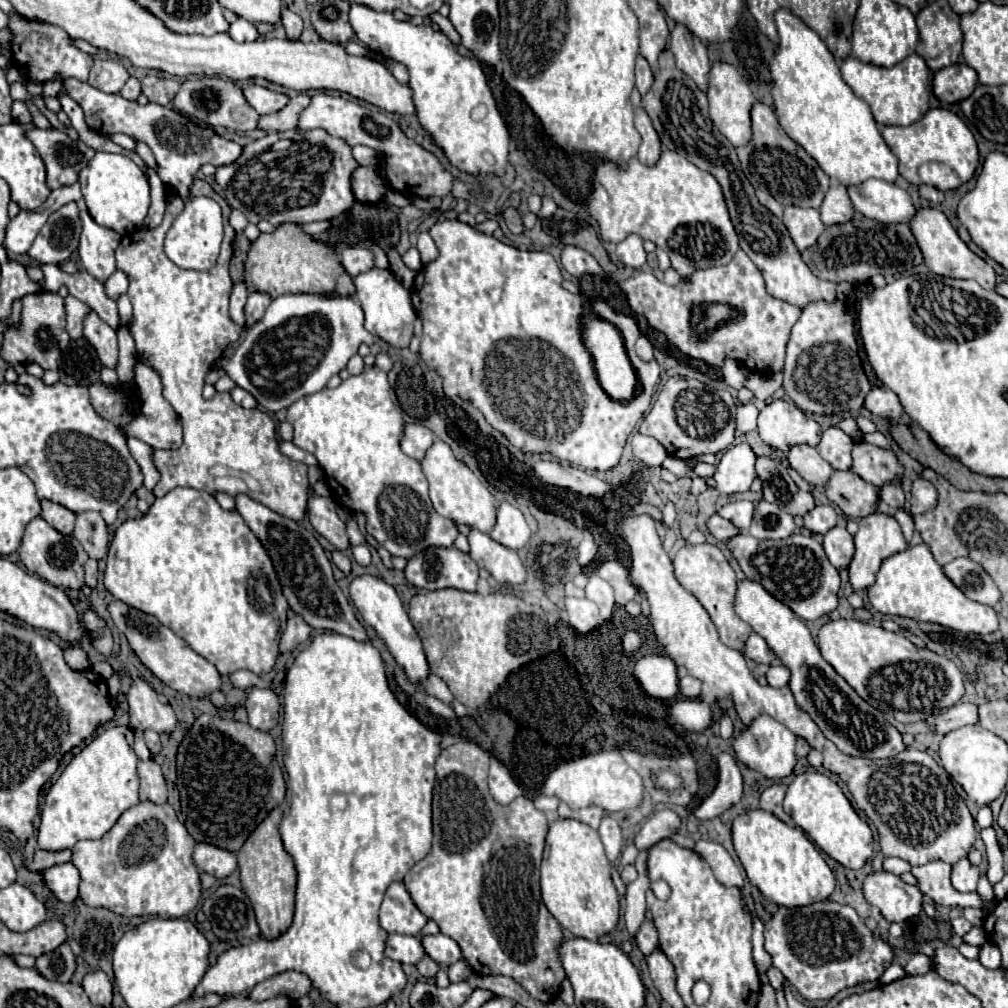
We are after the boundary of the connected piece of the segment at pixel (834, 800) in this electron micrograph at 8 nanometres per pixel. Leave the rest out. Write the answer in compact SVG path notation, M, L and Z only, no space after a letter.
M820 772L798 774L786 790L784 810L792 816L796 826L800 826L830 858L834 858L842 866L858 870L872 856L874 838L868 822L858 816L842 788L832 778Z

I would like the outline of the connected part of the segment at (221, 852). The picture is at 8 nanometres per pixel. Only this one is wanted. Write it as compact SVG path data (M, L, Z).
M196 844L194 862L198 870L216 878L226 878L236 870L236 854L226 852L226 848L214 848L214 844Z

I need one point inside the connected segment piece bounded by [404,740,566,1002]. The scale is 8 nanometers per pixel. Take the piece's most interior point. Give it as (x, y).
(480, 884)

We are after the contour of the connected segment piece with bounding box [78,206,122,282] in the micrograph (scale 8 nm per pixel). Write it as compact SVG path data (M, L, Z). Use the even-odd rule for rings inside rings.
M84 206L80 208L80 220L82 220L82 236L78 254L82 268L88 270L94 278L104 282L116 270L114 250L120 244L122 236L110 228L96 224Z

